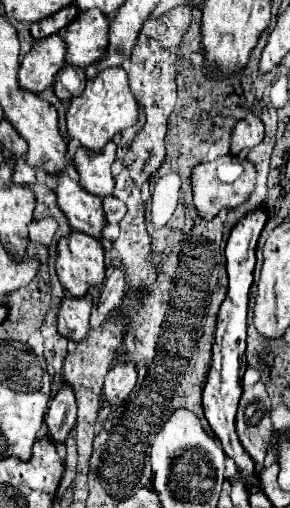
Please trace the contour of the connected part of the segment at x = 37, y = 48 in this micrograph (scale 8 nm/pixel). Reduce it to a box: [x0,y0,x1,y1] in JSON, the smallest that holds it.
[20,34,64,92]

